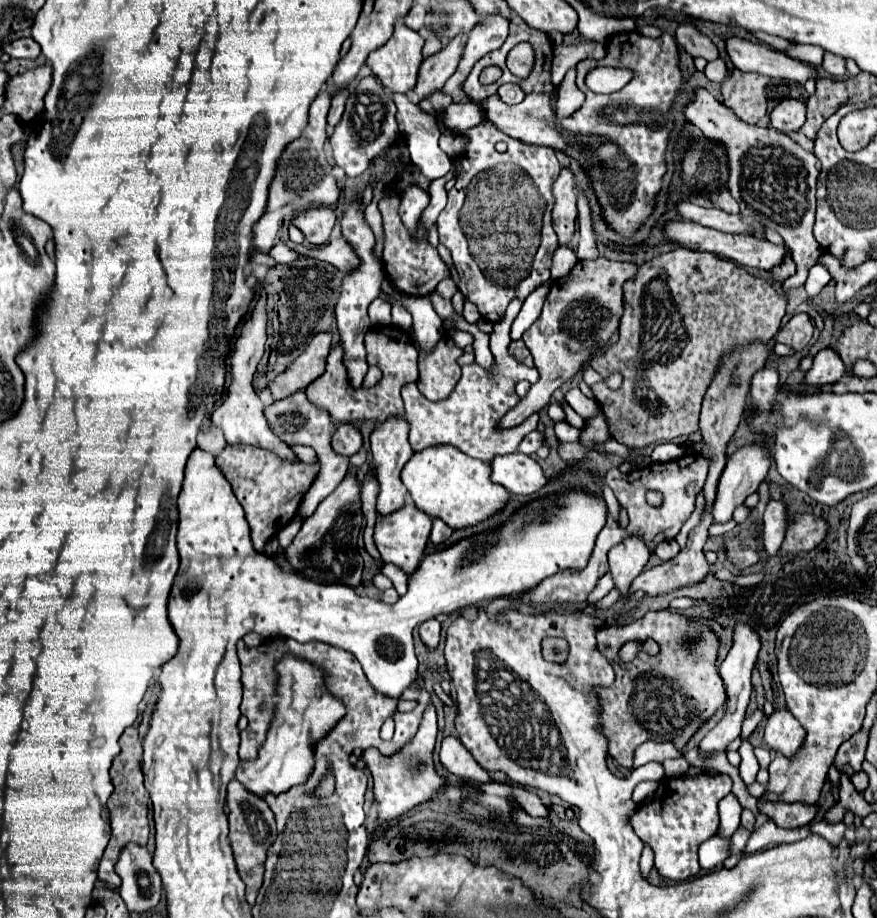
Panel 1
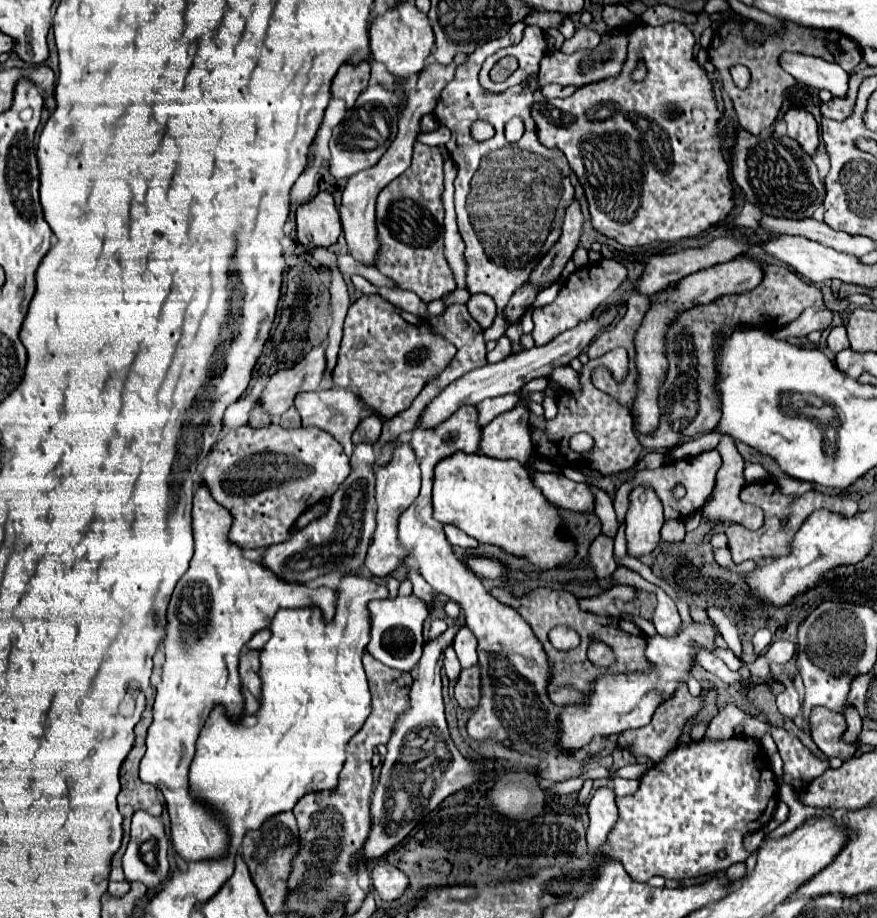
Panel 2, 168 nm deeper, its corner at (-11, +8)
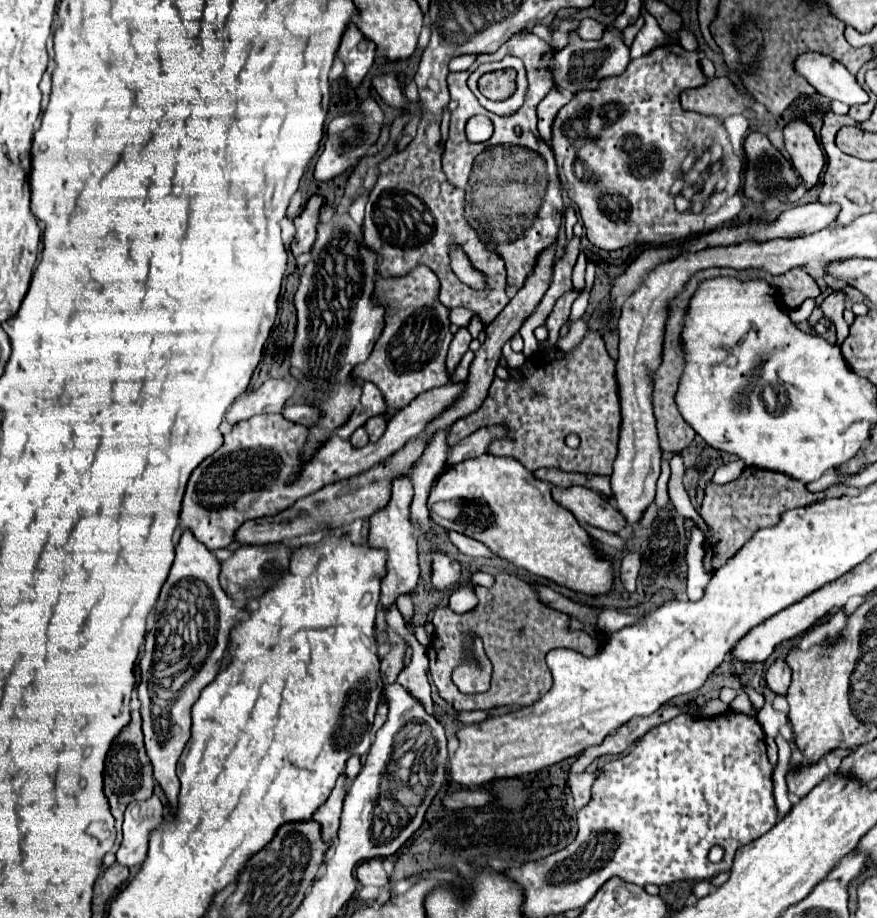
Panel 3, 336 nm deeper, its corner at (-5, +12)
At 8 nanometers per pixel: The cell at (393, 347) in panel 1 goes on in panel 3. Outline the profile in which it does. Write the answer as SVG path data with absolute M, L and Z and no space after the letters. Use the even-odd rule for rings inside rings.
M416 266L404 278L380 278L372 294L372 302L386 310L384 330L368 360L358 364L352 370L352 376L354 380L376 384L386 400L386 406L394 412L408 406L418 394L448 382L444 368L452 340L448 330L448 308L438 302L438 278L426 266Z

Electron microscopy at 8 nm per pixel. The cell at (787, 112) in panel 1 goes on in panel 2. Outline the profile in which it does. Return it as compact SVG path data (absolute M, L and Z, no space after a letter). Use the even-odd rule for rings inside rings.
M788 110L784 116L786 124L788 124L788 136L792 140L796 140L800 144L800 148L804 148L804 152L808 156L814 156L820 144L820 134L818 134L818 124L814 120L812 114L804 112L804 110Z

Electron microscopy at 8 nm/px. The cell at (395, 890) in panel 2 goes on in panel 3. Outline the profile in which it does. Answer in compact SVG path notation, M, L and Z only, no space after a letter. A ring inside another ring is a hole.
M372 858L372 860L362 862L356 870L356 876L362 886L382 886L388 882L388 874L386 874L380 858Z

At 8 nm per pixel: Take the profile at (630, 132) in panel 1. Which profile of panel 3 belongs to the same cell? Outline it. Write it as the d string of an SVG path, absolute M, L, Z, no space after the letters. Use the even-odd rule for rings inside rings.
M671 42L652 50L648 56L636 58L628 64L622 76L602 80L596 90L582 90L574 94L574 98L560 108L552 122L552 140L550 148L556 156L558 172L562 176L562 186L568 192L570 200L578 206L588 240L604 250L618 250L636 242L648 244L668 244L674 240L690 238L696 232L704 230L704 220L708 214L716 212L730 196L734 196L740 188L740 168L742 162L734 154L732 144L728 140L728 132L724 130L724 122L716 116L686 112L680 106L680 92L686 88L704 86L708 78L700 68L698 54L686 52L678 42ZM712 144L720 144L724 148L720 158L720 168L726 176L726 188L714 190L702 204L702 210L694 212L692 202L690 208L678 212L674 206L676 194L670 192L676 180L682 180L682 162L688 154L708 152Z

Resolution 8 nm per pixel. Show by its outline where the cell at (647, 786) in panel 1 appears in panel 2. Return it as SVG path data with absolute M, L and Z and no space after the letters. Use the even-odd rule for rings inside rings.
M614 778L612 780L612 790L616 796L628 796L638 790L638 780L624 780L624 778Z

